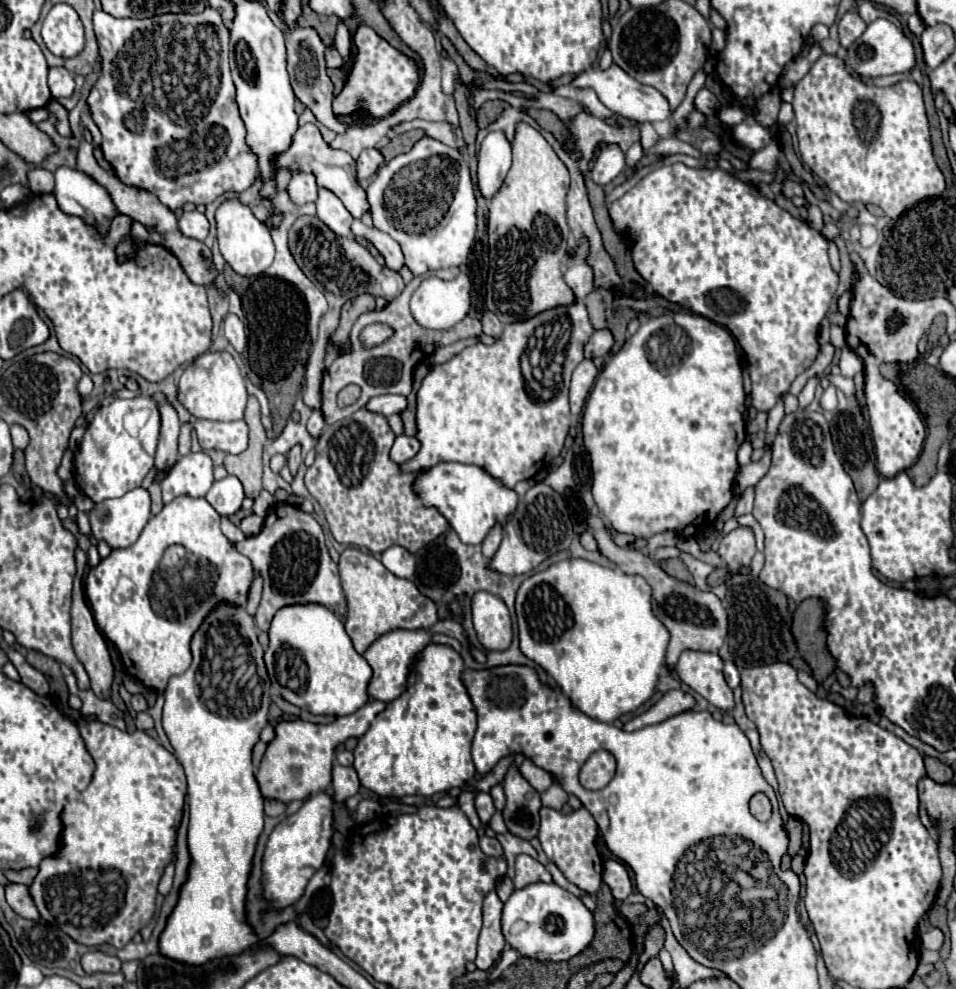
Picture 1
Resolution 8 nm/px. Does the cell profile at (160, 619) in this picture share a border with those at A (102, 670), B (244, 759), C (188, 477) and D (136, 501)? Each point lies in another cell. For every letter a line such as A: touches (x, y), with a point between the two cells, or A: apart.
A: touches (90, 608)
B: touches (194, 633)
C: touches (184, 495)
D: touches (138, 536)

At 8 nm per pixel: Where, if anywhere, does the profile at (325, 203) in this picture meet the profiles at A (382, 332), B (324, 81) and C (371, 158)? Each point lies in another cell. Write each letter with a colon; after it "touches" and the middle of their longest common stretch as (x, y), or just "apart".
A: apart
B: apart
C: apart

